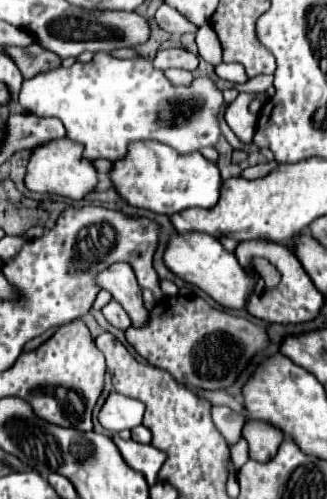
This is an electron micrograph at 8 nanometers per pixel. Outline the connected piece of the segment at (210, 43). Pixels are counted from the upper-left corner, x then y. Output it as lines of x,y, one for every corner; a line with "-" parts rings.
202,25
198,29
196,43
198,43
198,53
204,61
208,61
214,67
222,63
222,47
218,45
218,37
214,37
214,29
210,29
210,25

